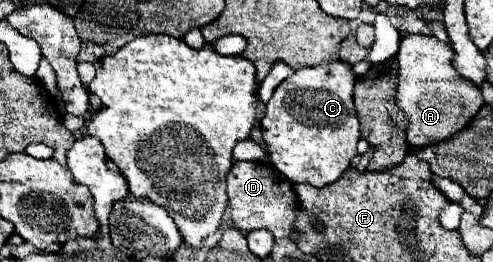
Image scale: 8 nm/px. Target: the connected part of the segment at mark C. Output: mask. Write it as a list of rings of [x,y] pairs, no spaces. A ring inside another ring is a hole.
[[[337,61],[299,69],[273,91],[265,117],[261,119],[261,131],[271,165],[291,183],[325,187],[349,169],[361,137],[353,105],[353,85],[355,75],[351,73],[351,65]]]

